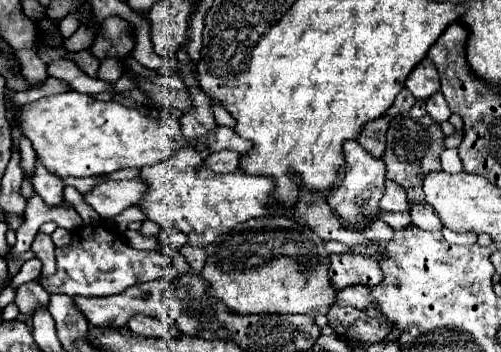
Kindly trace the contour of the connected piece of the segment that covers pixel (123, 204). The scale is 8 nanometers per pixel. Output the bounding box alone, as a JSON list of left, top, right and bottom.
[84,180,148,220]

